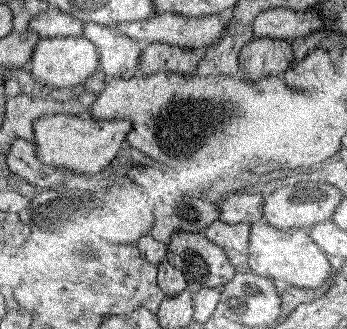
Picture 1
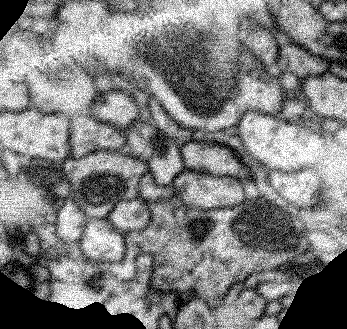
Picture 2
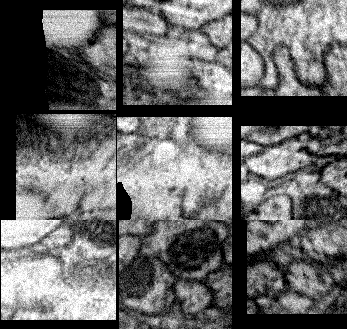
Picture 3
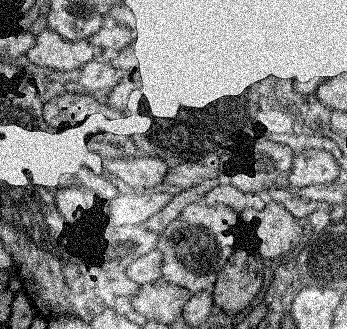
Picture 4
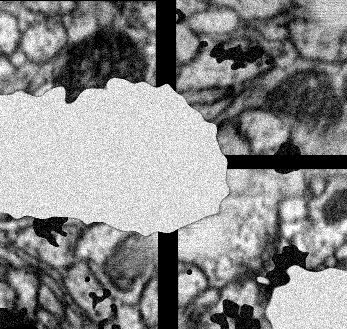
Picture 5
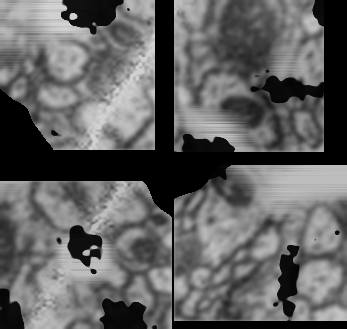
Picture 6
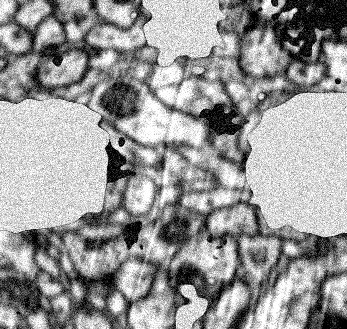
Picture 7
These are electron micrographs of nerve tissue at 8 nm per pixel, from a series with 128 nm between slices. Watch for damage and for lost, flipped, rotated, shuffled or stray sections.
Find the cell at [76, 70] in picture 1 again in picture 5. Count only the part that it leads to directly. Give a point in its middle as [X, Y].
[251, 4]

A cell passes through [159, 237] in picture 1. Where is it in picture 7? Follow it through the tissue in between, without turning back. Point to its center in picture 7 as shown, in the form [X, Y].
[140, 193]

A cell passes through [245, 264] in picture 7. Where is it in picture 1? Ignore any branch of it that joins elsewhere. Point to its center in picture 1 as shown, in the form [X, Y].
[290, 255]

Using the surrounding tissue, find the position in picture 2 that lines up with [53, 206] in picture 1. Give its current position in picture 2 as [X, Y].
[282, 222]

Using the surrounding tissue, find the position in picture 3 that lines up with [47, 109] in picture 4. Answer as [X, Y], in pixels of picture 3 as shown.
[279, 205]

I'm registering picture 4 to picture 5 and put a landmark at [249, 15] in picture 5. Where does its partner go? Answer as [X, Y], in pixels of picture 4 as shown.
[79, 61]

